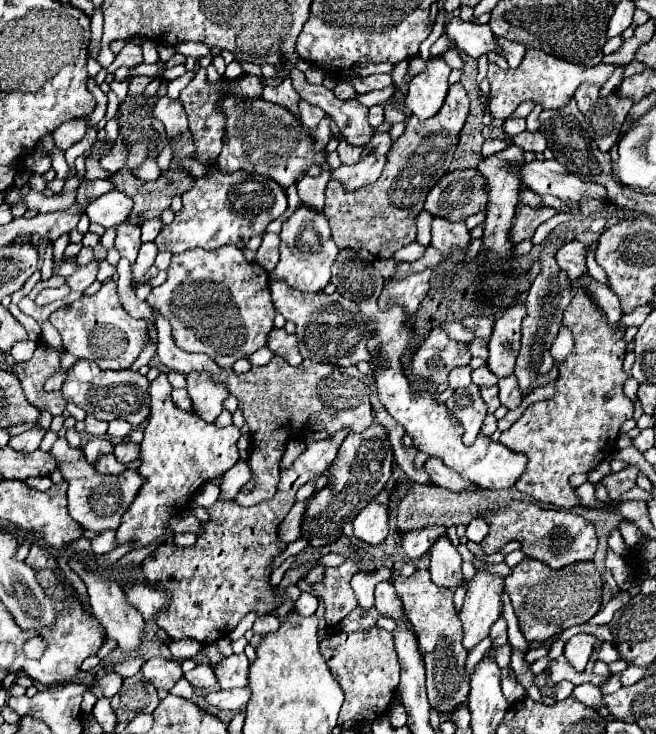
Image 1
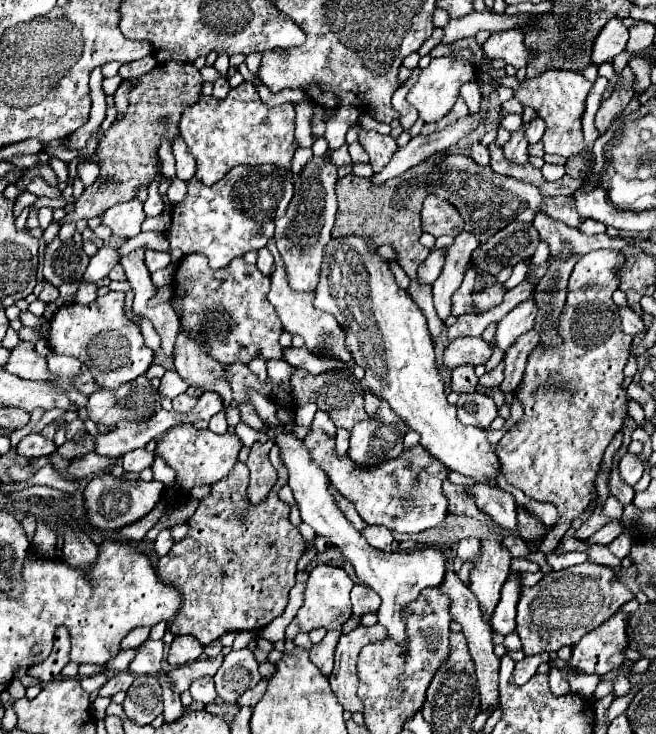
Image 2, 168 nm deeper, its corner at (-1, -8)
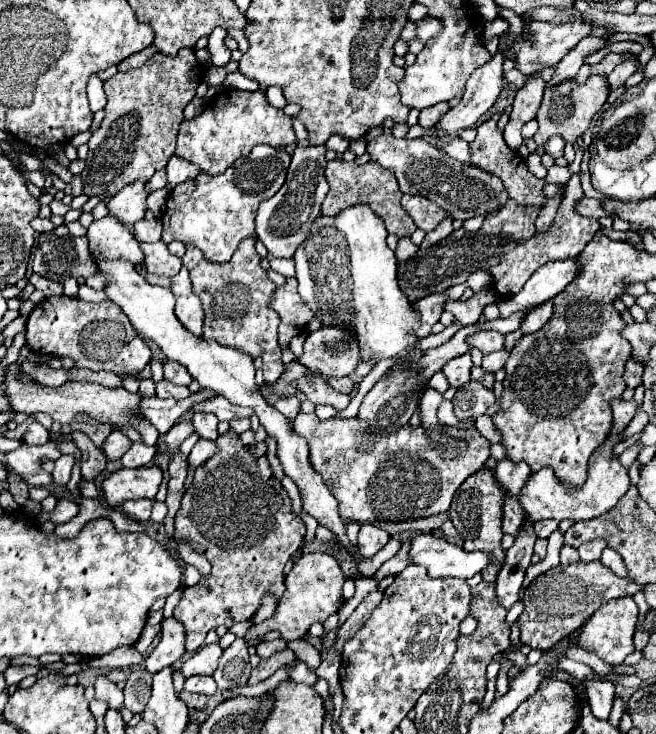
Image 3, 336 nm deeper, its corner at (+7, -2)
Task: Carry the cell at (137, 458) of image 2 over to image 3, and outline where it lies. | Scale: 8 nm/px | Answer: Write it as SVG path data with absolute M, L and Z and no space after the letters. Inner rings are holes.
M134 442L130 452L126 452L120 462L122 466L130 466L130 468L140 468L152 462L152 456L156 454L156 446L146 446L142 442Z

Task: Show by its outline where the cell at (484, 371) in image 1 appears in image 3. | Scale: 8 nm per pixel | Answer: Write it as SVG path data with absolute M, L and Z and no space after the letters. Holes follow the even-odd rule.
M500 350L500 352L490 352L490 354L484 354L484 360L482 360L482 368L486 372L498 372L500 368L504 368L508 360L508 350Z

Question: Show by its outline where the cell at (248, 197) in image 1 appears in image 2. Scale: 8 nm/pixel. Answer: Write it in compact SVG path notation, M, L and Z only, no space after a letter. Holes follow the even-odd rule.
M274 164L236 166L212 186L192 178L186 198L172 210L172 226L166 232L166 240L184 254L204 254L214 270L224 268L234 256L266 246L274 234L274 218L286 214L292 194L292 172Z

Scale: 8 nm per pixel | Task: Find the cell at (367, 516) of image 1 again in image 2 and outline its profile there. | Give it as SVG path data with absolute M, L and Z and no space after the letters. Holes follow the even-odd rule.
M366 526L362 530L362 536L368 540L370 546L374 546L378 550L384 550L384 552L392 550L394 536L392 536L392 532L386 526Z

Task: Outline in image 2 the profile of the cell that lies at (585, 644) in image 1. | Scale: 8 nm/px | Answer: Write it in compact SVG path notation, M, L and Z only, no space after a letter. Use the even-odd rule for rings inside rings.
M618 612L614 614L614 618L608 618L602 626L586 634L572 650L572 668L582 670L584 674L604 676L606 672L624 666L626 622L628 616L624 612Z

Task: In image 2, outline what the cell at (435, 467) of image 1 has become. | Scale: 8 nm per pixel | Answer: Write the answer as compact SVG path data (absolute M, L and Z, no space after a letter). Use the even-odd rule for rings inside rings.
M474 484L474 486L466 486L466 494L470 494L476 506L482 512L486 512L494 522L498 522L506 530L516 528L516 502L508 492Z

